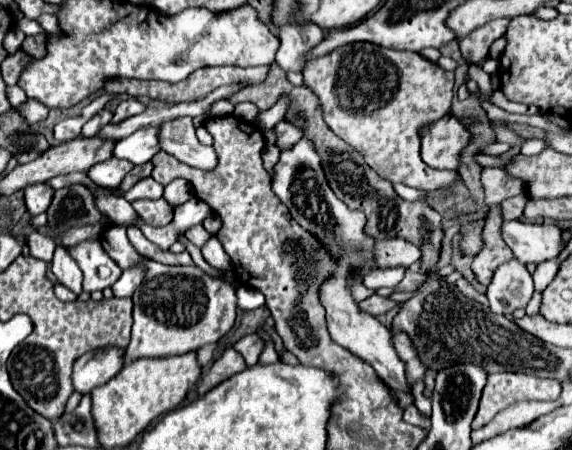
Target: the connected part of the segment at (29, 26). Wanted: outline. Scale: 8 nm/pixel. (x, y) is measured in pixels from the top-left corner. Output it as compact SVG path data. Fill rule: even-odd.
M22 18L22 20L18 22L18 28L20 28L20 30L22 30L26 36L42 32L42 26L40 26L36 20L30 20L30 18Z

